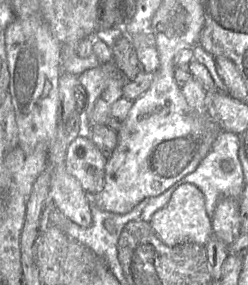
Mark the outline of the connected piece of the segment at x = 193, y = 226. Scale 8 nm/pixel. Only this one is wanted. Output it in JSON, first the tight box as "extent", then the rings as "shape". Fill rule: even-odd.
{"extent":[149,183,213,246],"shape":[[[191,183],[179,186],[169,202],[153,214],[149,223],[161,241],[168,246],[183,243],[196,243],[205,246],[213,234],[212,217],[206,212],[204,194]]]}

